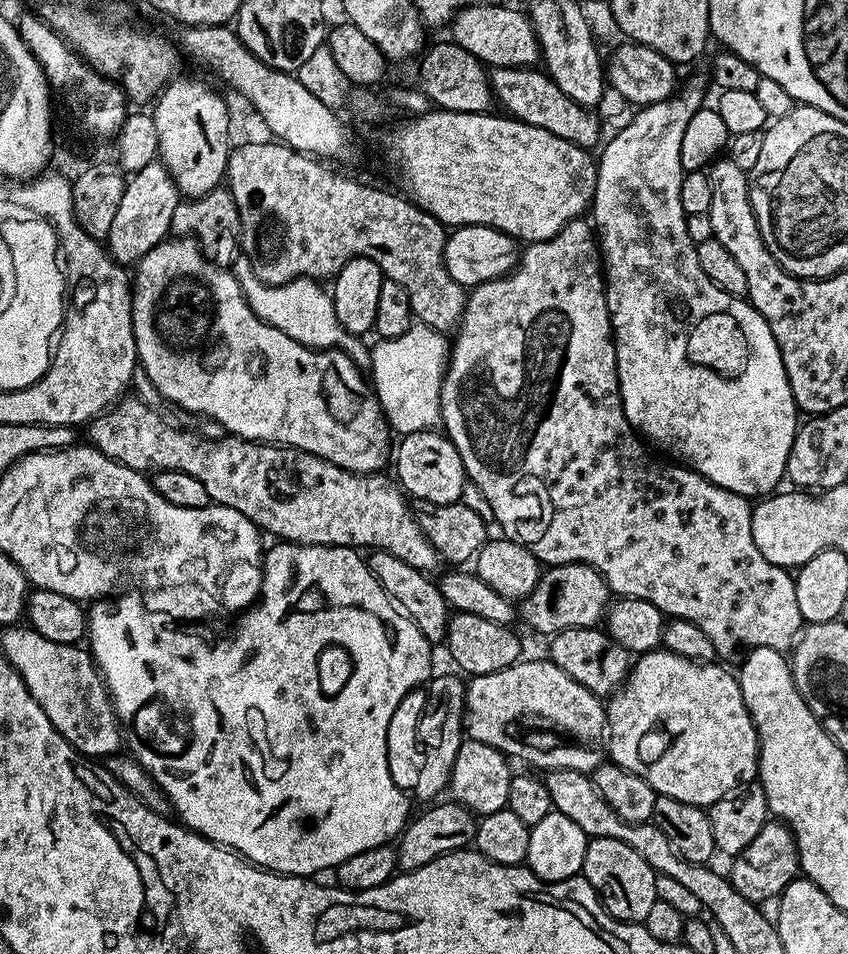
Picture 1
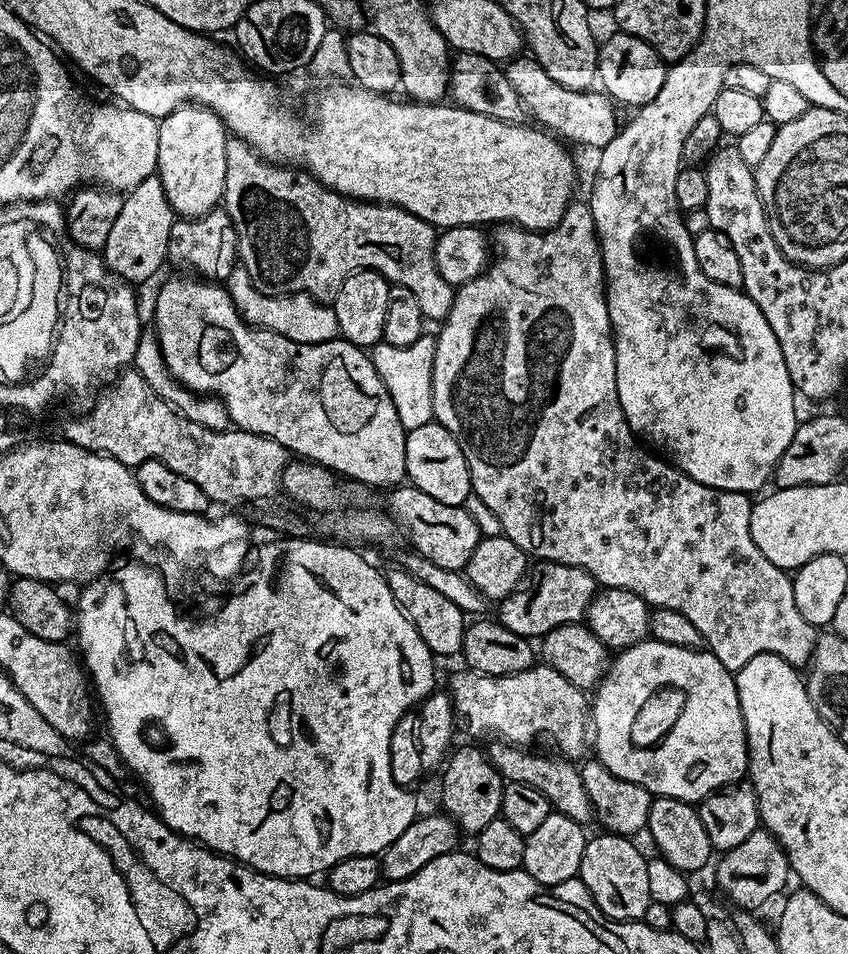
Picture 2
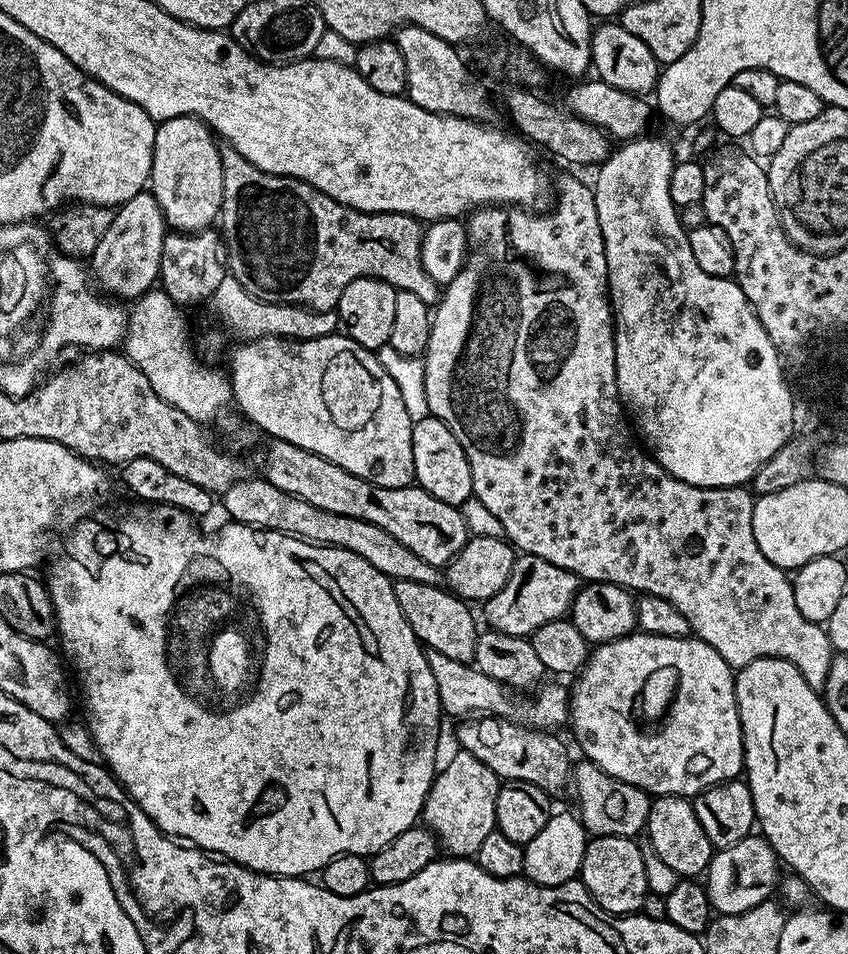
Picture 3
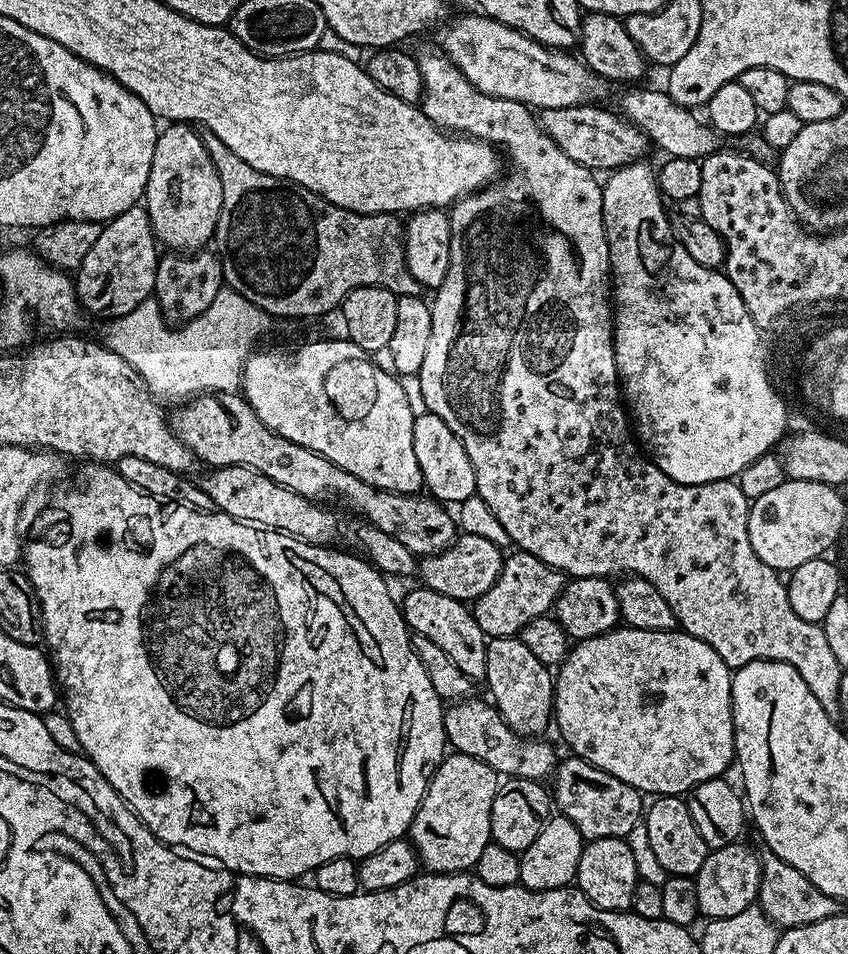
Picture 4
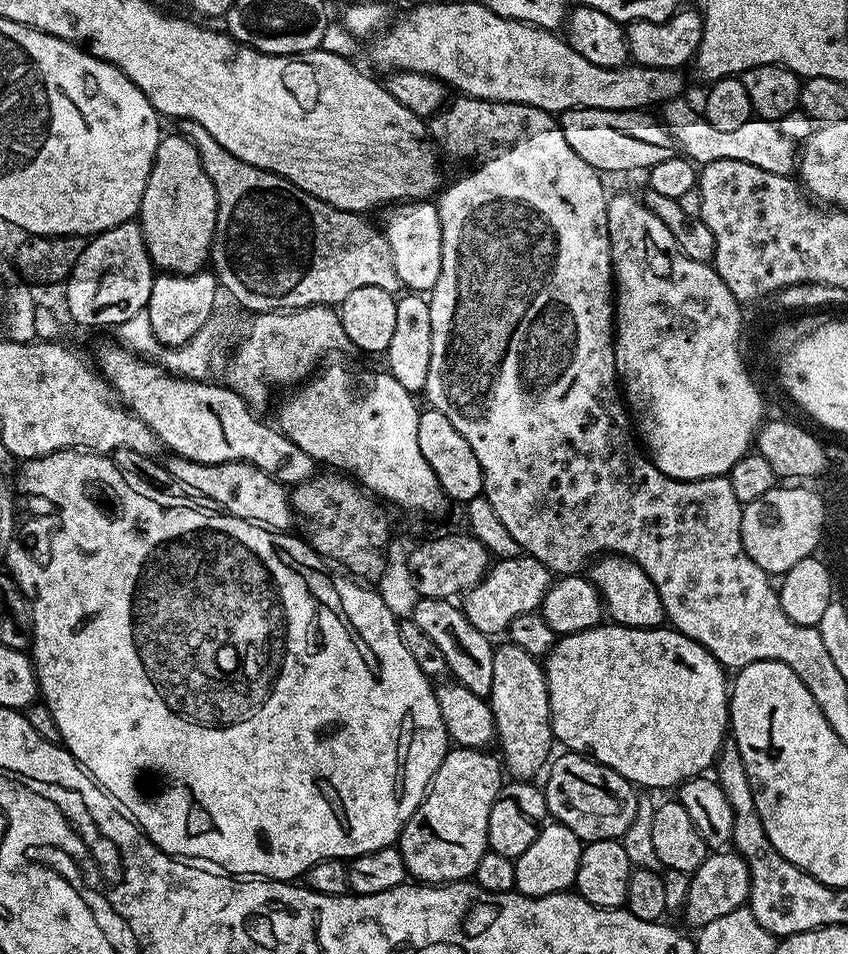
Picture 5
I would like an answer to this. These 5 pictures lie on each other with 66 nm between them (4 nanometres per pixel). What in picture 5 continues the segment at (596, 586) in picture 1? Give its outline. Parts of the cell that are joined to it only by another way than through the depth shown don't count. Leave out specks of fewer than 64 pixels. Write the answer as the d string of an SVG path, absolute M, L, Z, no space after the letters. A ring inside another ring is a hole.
M521 554L505 560L497 559L483 578L469 592L463 593L462 607L466 618L470 618L470 626L489 638L496 638L499 632L500 635L507 633L510 622L514 622L518 614L539 609L553 579L548 567L533 556Z

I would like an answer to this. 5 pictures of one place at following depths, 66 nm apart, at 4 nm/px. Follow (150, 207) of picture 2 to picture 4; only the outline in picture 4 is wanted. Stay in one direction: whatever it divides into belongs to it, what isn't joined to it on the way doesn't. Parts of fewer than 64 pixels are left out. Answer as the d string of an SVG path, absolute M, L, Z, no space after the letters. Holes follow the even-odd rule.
M137 206L107 221L100 229L98 242L94 242L94 247L87 252L86 258L82 258L79 268L74 272L76 297L80 300L81 309L85 313L93 312L96 316L104 316L103 318L115 318L130 314L130 310L134 310L138 302L149 299L156 290L154 286L158 259L156 248L158 249L158 241L147 208Z

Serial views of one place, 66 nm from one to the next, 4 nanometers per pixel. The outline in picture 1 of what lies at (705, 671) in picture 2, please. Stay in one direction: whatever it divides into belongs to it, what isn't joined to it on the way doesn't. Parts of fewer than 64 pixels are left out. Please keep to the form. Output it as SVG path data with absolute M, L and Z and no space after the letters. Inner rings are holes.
M657 650L655 652L645 652L635 657L632 669L628 672L623 684L616 689L614 695L606 704L606 752L620 769L631 774L637 780L645 782L661 796L678 798L678 802L690 802L701 806L711 806L724 796L727 796L739 789L741 786L753 783L758 776L758 757L760 755L760 743L756 741L756 727L746 710L746 702L742 698L739 679L732 676L720 662L701 662L682 658L678 654L667 650Z

